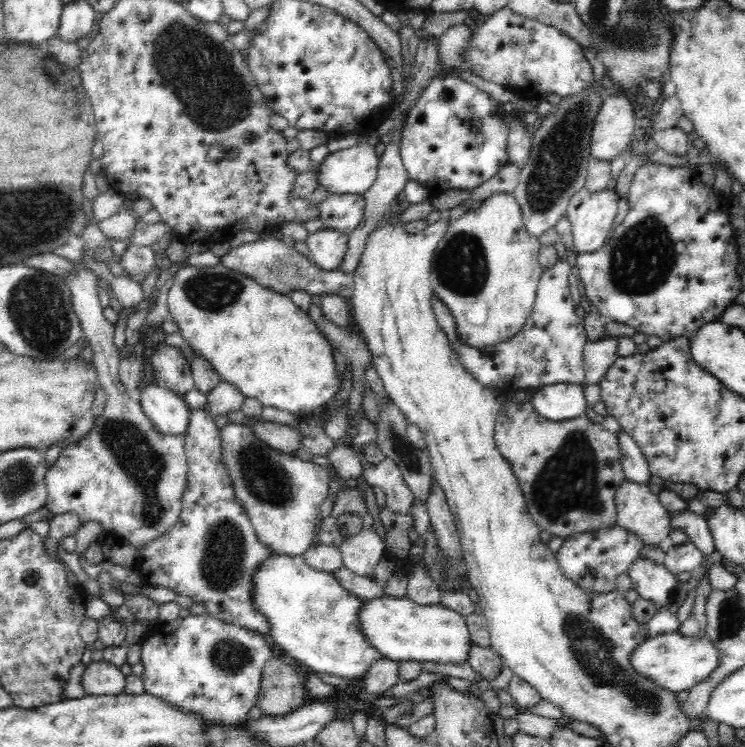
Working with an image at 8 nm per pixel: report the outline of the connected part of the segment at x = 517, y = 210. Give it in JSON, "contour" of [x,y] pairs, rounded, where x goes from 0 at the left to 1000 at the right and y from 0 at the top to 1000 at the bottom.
{"contour":[[[664,258],[656,262],[651,269],[643,272],[639,278],[628,281],[608,300],[603,300],[601,308],[596,311],[596,316],[591,319],[591,324],[588,324],[585,332],[583,332],[576,376],[583,396],[588,398],[588,400],[599,408],[601,418],[609,424],[609,432],[612,432],[609,443],[612,443],[615,454],[617,454],[623,462],[644,469],[667,462],[671,456],[681,456],[702,440],[702,436],[707,432],[709,424],[714,423],[718,396],[721,395],[721,383],[726,367],[729,365],[728,357],[723,355],[725,333],[725,324],[722,324],[719,319],[707,309],[706,304],[703,304],[699,276],[695,273],[690,258]]]}

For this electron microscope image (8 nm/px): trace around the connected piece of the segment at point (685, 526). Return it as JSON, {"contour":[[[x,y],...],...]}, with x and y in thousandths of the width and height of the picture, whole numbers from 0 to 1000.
{"contour":[[[929,684],[897,685],[899,710],[910,708],[929,724],[934,734],[942,739],[944,746],[952,747],[958,739],[958,724],[953,715],[953,705],[948,701],[945,691],[936,689]]]}

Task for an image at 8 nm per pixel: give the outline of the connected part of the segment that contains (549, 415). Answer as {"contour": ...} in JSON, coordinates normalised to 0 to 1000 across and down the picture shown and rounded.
{"contour":[[[762,513],[730,515],[713,539],[717,552],[741,565],[784,557],[788,542],[783,517]]]}

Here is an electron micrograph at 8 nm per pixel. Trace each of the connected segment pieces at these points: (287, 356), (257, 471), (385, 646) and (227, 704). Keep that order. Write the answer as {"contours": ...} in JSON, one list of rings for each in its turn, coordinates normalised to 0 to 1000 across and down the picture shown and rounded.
{"contours":[[[[247,355],[224,394],[228,427],[236,432],[258,471],[277,481],[297,509],[313,514],[329,533],[346,534],[353,544],[387,549],[392,554],[438,544],[456,522],[456,505],[448,491],[447,467],[438,450],[412,418],[400,412],[389,396],[358,387],[338,371],[301,355],[266,359]]],[[[305,568],[297,574],[297,600],[297,618],[309,639],[315,669],[330,684],[346,724],[369,742],[407,744],[421,727],[421,699],[442,661],[442,629],[364,600],[344,585],[341,570]]],[[[517,794],[502,803],[486,803],[481,817],[481,842],[489,850],[489,855],[497,861],[497,866],[510,874],[511,881],[548,886],[591,886],[591,889],[617,889],[626,886],[628,870],[635,859],[631,857],[631,847],[626,839],[624,827],[609,819],[607,815],[596,814],[593,809],[562,810],[545,798],[533,801]]],[[[271,821],[268,823],[254,823],[246,829],[238,829],[232,837],[227,837],[213,833],[207,841],[199,842],[196,850],[185,859],[189,865],[188,886],[192,892],[192,898],[188,904],[191,916],[193,920],[193,928],[199,928],[208,934],[215,934],[219,940],[223,940],[227,945],[247,952],[247,954],[258,954],[258,957],[268,957],[274,971],[322,971],[333,964],[333,953],[340,946],[344,946],[344,940],[348,934],[348,921],[352,908],[352,897],[358,884],[365,880],[364,863],[358,859],[349,847],[344,845],[333,843],[325,838],[317,838],[297,831],[293,827],[287,827],[282,821]]]]}

